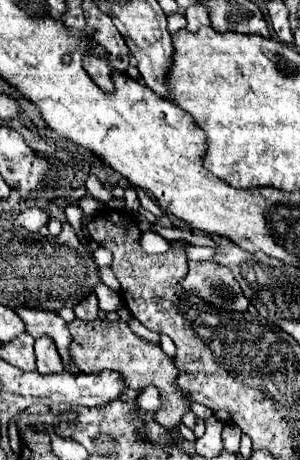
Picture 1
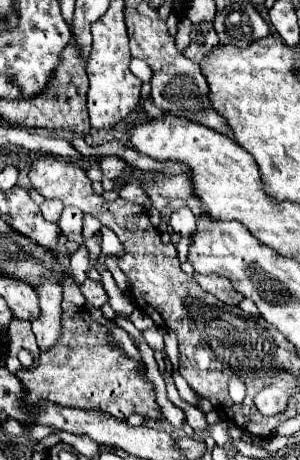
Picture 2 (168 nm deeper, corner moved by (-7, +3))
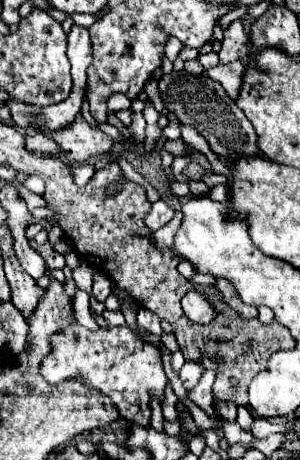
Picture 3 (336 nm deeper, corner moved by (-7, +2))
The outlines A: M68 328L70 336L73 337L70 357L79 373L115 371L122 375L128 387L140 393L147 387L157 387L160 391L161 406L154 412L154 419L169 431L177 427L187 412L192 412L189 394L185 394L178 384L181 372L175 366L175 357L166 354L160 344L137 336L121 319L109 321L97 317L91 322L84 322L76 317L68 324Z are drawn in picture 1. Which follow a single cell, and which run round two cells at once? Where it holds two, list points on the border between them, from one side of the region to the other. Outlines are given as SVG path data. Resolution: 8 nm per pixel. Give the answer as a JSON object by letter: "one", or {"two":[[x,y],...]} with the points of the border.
{"A":"one"}

